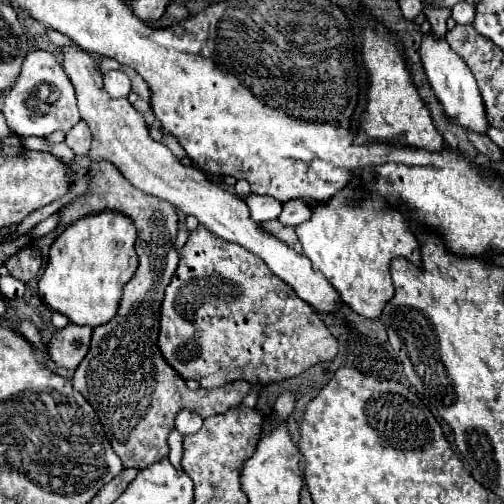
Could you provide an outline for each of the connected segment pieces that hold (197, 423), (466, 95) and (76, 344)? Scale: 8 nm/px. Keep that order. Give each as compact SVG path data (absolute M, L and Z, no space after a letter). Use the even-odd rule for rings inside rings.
M180 411L178 417L176 417L176 429L182 433L182 435L192 435L192 433L198 433L202 427L202 419L196 415L196 413L190 413L190 411Z
M428 35L422 41L420 55L422 55L422 65L424 65L424 71L430 79L430 85L434 89L438 101L442 103L446 115L450 119L454 119L464 129L470 129L474 133L486 133L490 127L488 117L484 113L484 103L482 103L480 91L478 91L476 79L472 77L466 63L460 57L456 57L456 53L448 47L446 41L434 41L432 35Z
M70 323L68 327L56 331L48 341L48 359L56 367L74 371L76 365L80 365L80 361L84 359L84 353L88 353L90 335L92 335L90 327Z

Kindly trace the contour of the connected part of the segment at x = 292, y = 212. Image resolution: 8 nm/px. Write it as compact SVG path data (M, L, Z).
M292 199L292 201L284 203L284 209L282 209L278 221L284 223L284 225L292 225L294 227L294 225L306 221L308 217L310 217L308 205L304 201L300 201L300 199Z

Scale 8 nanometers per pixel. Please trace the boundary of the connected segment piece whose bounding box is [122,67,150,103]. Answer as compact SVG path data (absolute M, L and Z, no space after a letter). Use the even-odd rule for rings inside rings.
M122 67L122 69L126 71L126 75L128 75L130 81L132 81L132 91L138 93L140 99L144 99L146 103L150 103L150 89L146 87L146 81L144 81L138 73L134 73L132 69L128 69L128 67Z

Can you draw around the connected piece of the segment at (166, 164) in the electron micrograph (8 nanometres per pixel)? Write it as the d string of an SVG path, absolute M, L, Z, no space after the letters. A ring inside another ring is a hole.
M64 49L64 71L68 73L76 95L78 95L78 109L82 119L88 123L92 131L92 147L88 157L76 157L74 165L78 171L88 173L92 167L92 161L108 161L112 163L136 189L150 193L154 197L170 201L176 209L184 211L186 215L192 215L214 235L238 243L264 259L264 263L270 267L274 275L278 275L282 281L286 281L300 299L310 303L318 313L332 313L336 309L338 293L336 289L324 281L324 275L312 269L312 263L308 257L298 255L292 247L278 241L276 237L264 233L258 223L250 219L246 203L232 195L226 187L212 181L200 167L186 167L180 163L178 157L172 155L172 151L154 141L148 133L148 125L128 99L112 99L102 87L102 75L94 69L94 63L90 55L82 49Z

